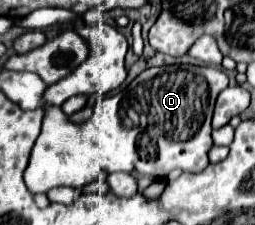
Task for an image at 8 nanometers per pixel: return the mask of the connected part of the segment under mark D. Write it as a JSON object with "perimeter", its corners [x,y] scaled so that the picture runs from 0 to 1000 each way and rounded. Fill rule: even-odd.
{"perimeter":[[[647,284],[561,311],[498,391],[396,436],[373,471],[357,533],[333,551],[278,551],[239,480],[192,480],[169,524],[169,578],[129,649],[114,738],[90,773],[114,853],[176,862],[184,844],[224,827],[318,836],[435,764],[569,773],[592,791],[639,791],[686,747],[718,764],[788,764],[820,729],[812,676],[835,640],[820,542],[835,516],[843,436],[882,382],[898,382],[898,347],[859,302],[757,284]]]}

